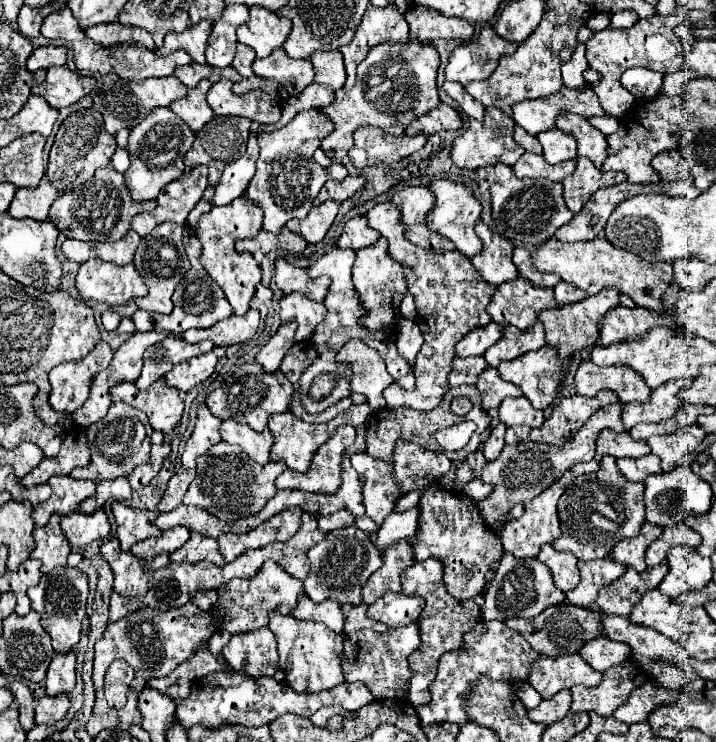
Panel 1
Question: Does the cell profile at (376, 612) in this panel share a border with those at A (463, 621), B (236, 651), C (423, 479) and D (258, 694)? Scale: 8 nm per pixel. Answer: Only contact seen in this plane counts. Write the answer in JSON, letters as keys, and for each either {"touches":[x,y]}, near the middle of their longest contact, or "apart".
{"A":{"touches":[419,598]},"B":"apart","C":"apart","D":"apart"}

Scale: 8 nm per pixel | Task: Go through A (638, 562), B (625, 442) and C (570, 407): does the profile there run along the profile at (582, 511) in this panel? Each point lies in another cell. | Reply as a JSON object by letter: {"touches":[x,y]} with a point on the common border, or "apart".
{"A":{"touches":[627,537]},"B":{"touches":[605,455]},"C":"apart"}

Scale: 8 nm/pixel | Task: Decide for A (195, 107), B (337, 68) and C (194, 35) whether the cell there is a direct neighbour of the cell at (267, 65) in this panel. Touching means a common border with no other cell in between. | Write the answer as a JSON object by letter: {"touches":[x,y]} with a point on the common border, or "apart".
{"A":"apart","B":{"touches":[313,69]},"C":"apart"}

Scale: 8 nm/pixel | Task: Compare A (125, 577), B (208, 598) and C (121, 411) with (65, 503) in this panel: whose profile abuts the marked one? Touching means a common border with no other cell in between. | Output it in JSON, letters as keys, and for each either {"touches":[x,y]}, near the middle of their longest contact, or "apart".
{"A":"apart","B":"apart","C":{"touches":[82,479]}}

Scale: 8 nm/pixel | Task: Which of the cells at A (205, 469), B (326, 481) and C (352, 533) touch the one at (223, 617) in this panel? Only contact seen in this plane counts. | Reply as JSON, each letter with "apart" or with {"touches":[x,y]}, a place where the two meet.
{"A":"apart","B":"apart","C":{"touches":[303,588]}}

